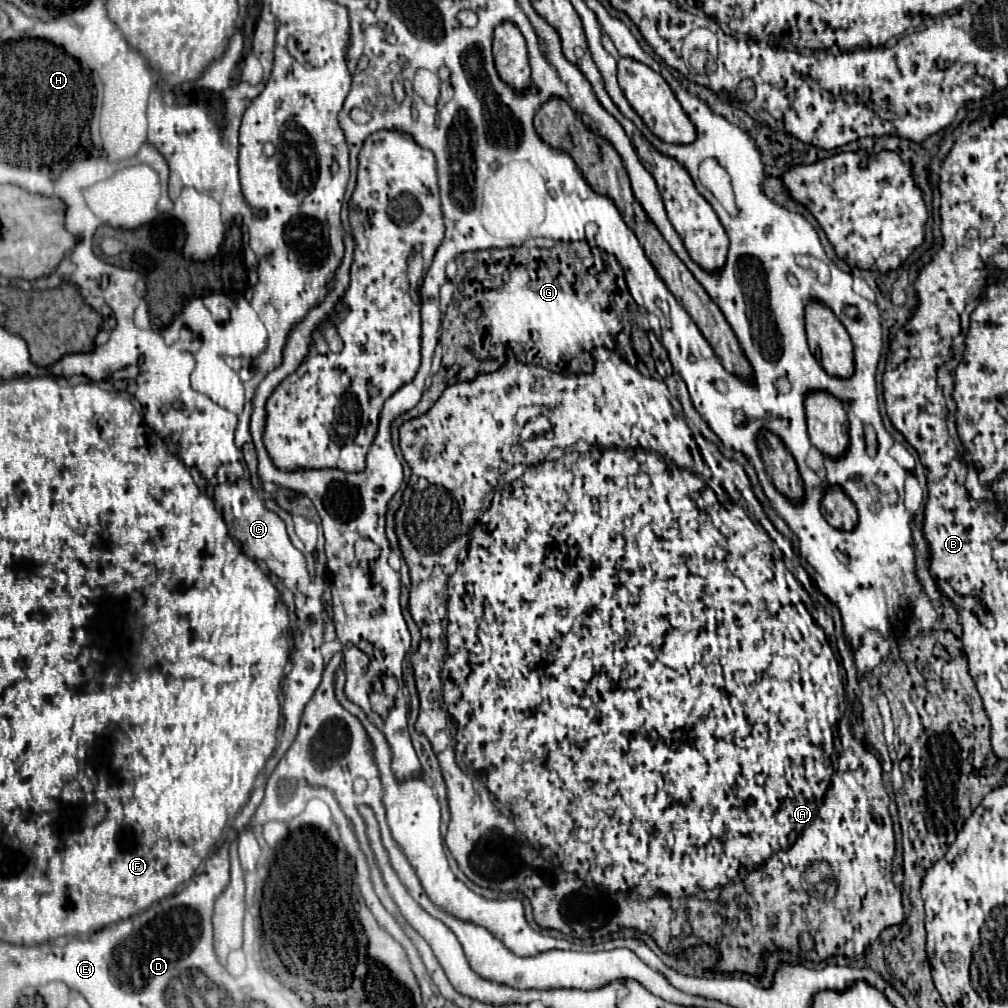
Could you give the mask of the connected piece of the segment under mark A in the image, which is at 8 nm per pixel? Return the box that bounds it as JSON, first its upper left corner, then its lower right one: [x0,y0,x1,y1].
[396,347,904,975]

